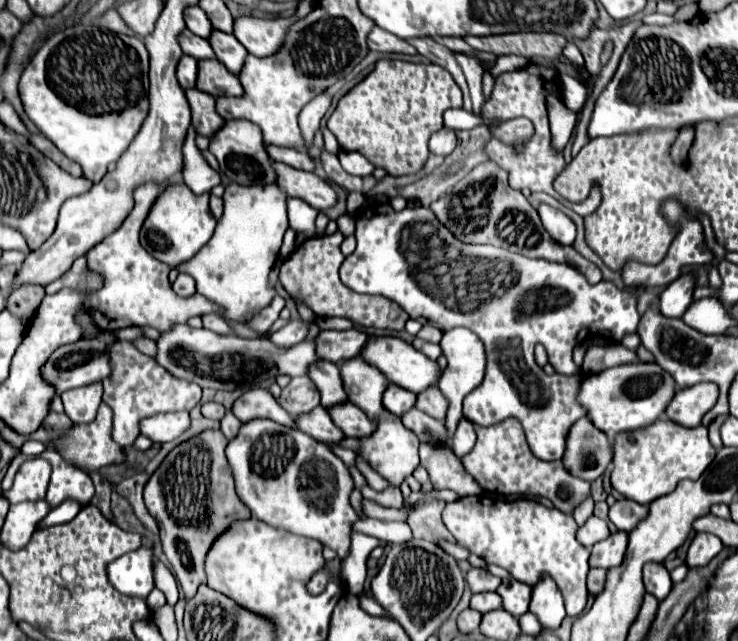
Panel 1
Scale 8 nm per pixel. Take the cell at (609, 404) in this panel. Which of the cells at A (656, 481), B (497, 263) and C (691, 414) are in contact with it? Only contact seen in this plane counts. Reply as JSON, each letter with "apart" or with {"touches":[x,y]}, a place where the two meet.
{"A":{"touches":[636,428]},"B":{"touches":[595,373]},"C":{"touches":[668,402]}}

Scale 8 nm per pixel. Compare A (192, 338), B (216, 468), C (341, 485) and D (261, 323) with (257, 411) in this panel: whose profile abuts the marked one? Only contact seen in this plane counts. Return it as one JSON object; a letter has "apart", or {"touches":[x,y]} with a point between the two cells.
{"A":{"touches":[252,388]},"B":"apart","C":{"touches":[271,420]},"D":"apart"}

